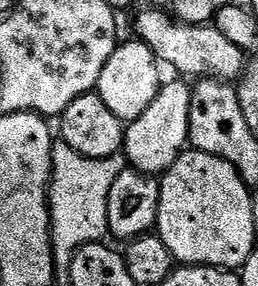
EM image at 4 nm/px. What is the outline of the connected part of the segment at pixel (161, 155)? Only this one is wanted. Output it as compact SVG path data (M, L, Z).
M175 78L163 85L159 94L146 106L146 110L136 120L131 121L124 130L123 156L129 165L145 176L159 177L168 171L173 162L189 147L191 83Z

